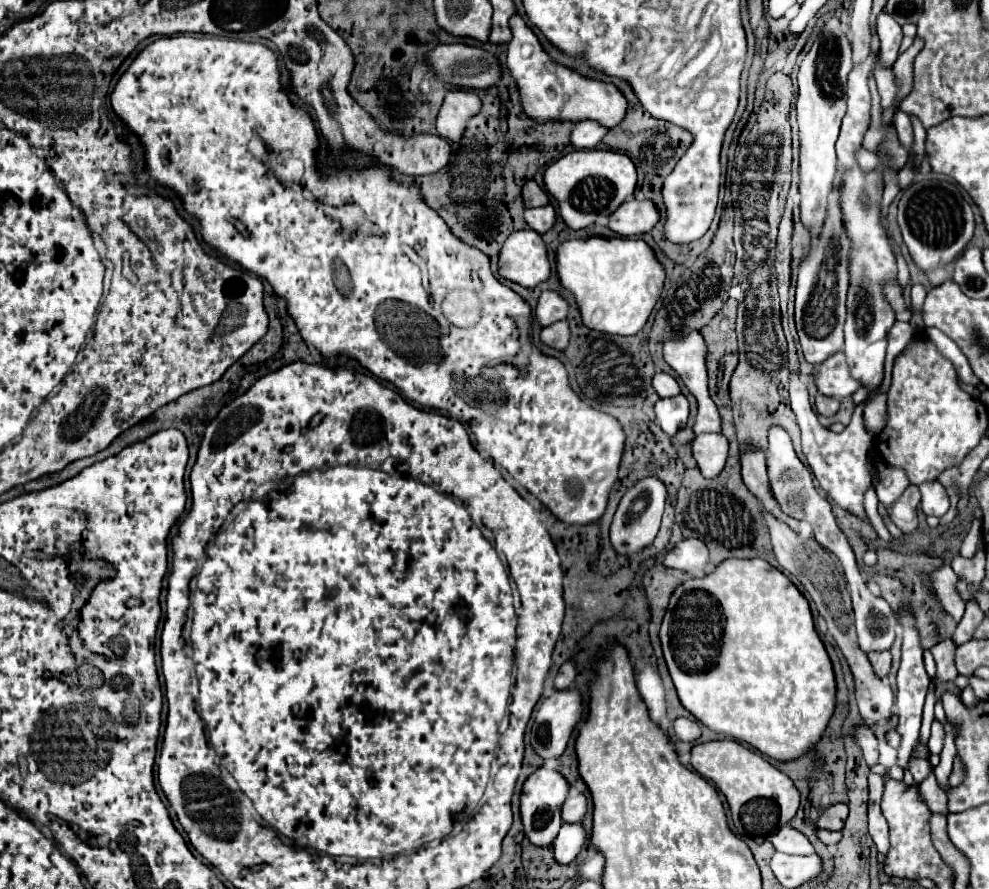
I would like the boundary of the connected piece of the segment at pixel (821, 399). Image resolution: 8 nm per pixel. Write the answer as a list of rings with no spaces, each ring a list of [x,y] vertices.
[[[818,395],[818,397],[816,397],[816,409],[818,409],[820,415],[824,415],[824,417],[832,417],[832,415],[840,409],[840,403],[838,403],[836,399],[832,399],[832,397]]]

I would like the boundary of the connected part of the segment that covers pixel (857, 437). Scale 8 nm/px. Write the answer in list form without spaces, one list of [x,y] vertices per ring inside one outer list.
[[[790,375],[790,405],[792,405],[792,411],[794,411],[798,425],[800,425],[802,453],[804,453],[820,489],[838,507],[846,509],[848,513],[852,513],[860,519],[868,519],[866,509],[864,509],[864,495],[872,485],[872,479],[870,479],[870,473],[866,467],[866,455],[868,455],[868,449],[872,443],[872,435],[868,431],[864,431],[862,405],[858,405],[850,425],[842,433],[834,433],[828,427],[820,425],[816,413],[810,407],[808,391],[798,375]]]

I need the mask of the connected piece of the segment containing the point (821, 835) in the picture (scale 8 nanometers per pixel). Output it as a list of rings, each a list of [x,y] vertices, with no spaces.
[[[818,829],[818,839],[822,839],[830,849],[834,849],[834,845],[842,839],[842,833],[838,831],[826,831],[826,829]]]

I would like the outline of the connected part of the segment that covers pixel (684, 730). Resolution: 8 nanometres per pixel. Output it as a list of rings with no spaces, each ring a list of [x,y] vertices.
[[[678,717],[674,721],[674,733],[680,741],[696,741],[700,739],[700,725],[686,717]]]

